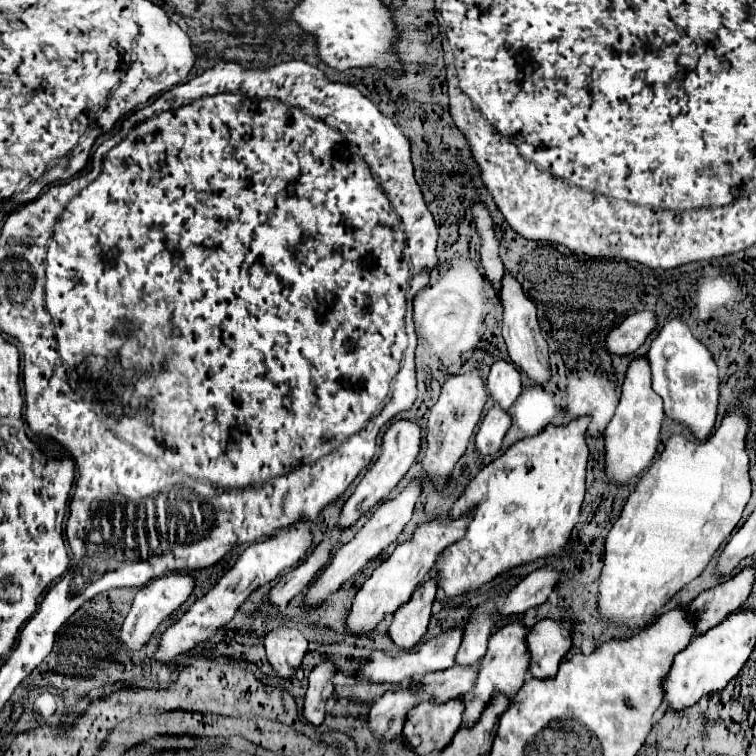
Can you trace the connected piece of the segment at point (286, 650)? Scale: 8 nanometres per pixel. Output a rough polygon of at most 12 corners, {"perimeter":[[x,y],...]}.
{"perimeter":[[281,624],[265,634],[267,662],[283,678],[307,652],[301,630]]}

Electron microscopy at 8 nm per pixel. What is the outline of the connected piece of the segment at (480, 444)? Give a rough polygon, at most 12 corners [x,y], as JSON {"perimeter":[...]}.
{"perimeter":[[499,404],[481,420],[475,444],[479,454],[495,454],[511,426]]}

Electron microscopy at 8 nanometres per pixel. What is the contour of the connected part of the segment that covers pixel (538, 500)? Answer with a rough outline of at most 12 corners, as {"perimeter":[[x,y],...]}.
{"perimeter":[[589,418],[515,442],[451,508],[477,512],[437,572],[447,598],[561,554]]}

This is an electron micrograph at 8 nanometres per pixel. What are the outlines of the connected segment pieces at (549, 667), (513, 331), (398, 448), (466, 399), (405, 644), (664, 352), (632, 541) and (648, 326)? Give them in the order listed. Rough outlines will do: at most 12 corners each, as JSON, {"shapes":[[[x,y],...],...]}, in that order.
{"shapes":[[[539,620],[527,634],[529,672],[557,674],[573,620]],[[507,270],[499,288],[509,358],[549,380],[535,304]],[[397,420],[379,458],[343,506],[337,522],[353,526],[389,496],[415,462],[423,428]],[[483,370],[451,376],[427,420],[423,474],[443,486],[487,402]],[[435,578],[405,602],[389,626],[393,642],[413,648],[427,632]],[[681,318],[647,356],[665,414],[707,438],[717,366]],[[749,414],[675,434],[605,540],[599,612],[649,626],[751,498]],[[653,312],[625,318],[605,336],[617,356],[633,354],[657,322]]]}

